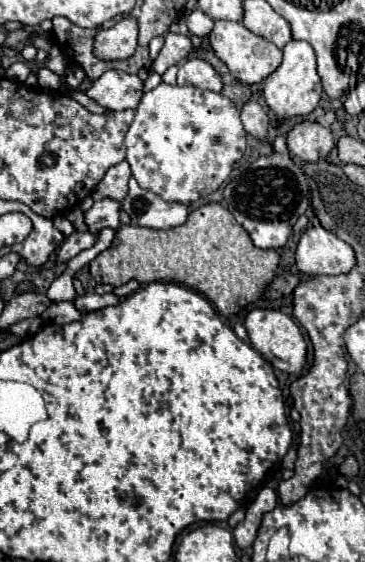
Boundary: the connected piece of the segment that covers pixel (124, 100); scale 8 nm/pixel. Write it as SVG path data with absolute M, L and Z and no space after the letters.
M107 70L85 90L85 94L107 110L127 110L139 104L143 82L121 70Z

